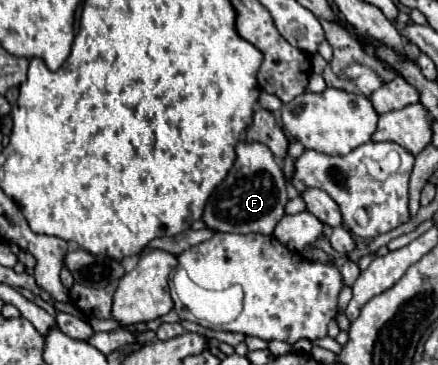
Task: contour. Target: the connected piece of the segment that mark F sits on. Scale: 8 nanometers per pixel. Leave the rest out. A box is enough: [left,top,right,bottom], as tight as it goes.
[202,143,288,235]

